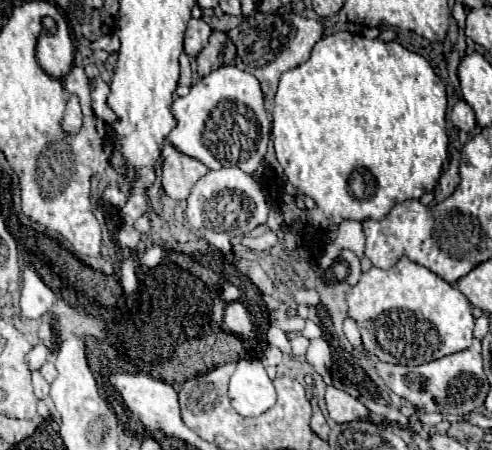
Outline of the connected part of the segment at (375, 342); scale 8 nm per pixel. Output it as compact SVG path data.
M400 258L392 268L370 268L346 296L348 314L356 320L364 348L382 362L418 366L472 344L474 316L466 296L434 272Z

